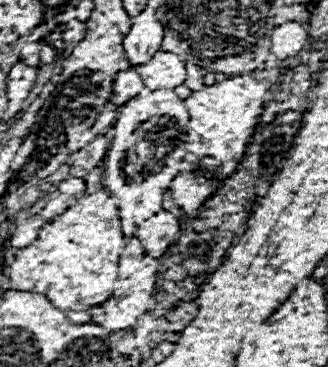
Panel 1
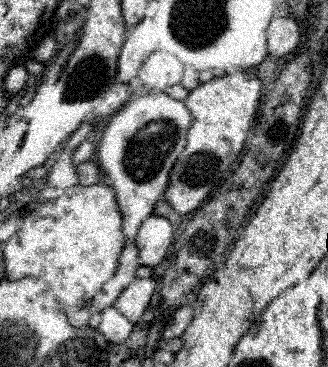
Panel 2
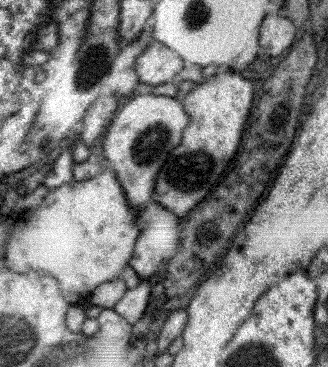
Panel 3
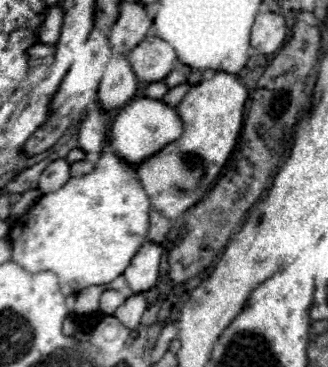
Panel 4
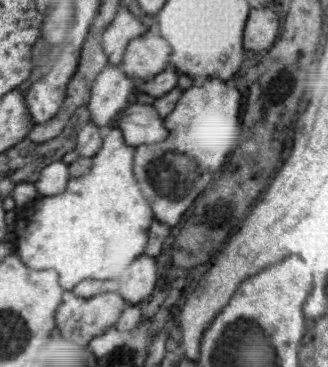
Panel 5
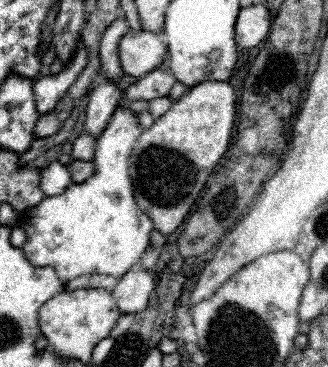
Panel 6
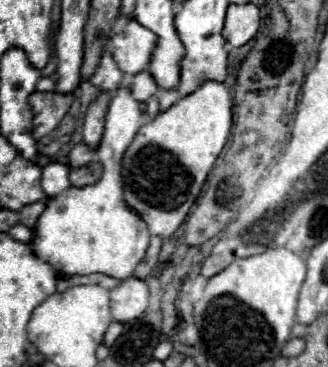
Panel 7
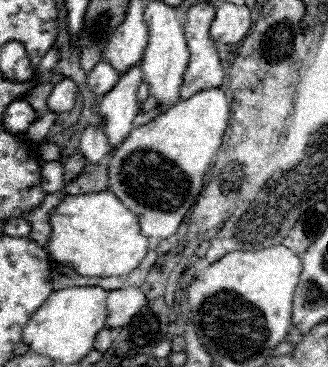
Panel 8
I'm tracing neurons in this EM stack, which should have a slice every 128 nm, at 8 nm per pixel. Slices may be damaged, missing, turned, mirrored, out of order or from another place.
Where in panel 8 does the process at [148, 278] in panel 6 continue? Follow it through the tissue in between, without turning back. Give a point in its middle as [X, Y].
[122, 305]

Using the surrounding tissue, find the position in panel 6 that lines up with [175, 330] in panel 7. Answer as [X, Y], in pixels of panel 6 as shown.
[175, 330]

